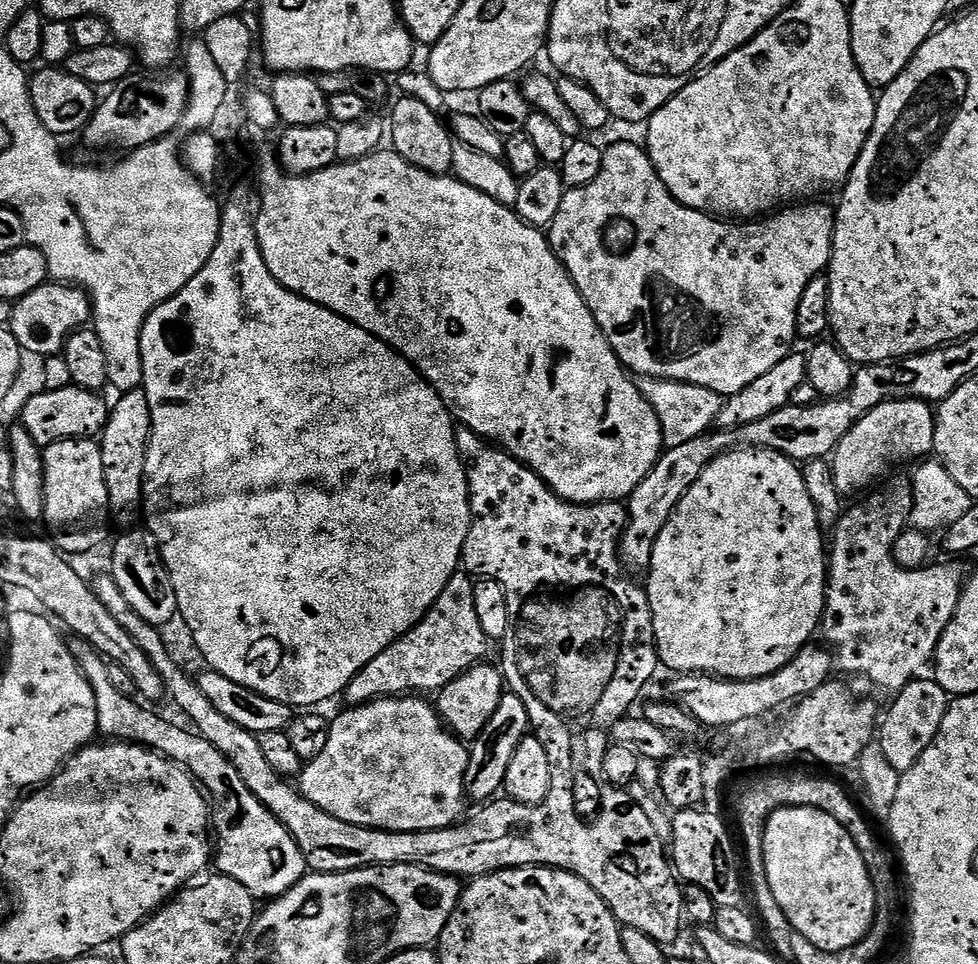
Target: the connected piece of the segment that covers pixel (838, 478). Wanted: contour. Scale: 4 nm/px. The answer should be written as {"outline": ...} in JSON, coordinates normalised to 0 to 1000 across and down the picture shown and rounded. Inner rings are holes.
{"outline":[[[908,415],[899,419],[894,425],[885,428],[874,442],[855,461],[855,467],[849,474],[853,504],[861,512],[879,510],[882,506],[891,507],[896,497],[903,490],[911,488],[915,481],[924,481],[927,477],[940,478],[948,474],[955,466],[955,446],[957,445],[957,429],[954,420],[948,415]]]}

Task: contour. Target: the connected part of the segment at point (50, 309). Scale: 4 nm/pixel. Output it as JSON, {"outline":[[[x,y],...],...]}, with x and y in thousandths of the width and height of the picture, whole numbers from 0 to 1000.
{"outline":[[[46,293],[39,301],[31,301],[12,316],[10,342],[21,362],[33,369],[48,371],[64,366],[65,357],[94,332],[94,312],[81,297],[60,293]]]}

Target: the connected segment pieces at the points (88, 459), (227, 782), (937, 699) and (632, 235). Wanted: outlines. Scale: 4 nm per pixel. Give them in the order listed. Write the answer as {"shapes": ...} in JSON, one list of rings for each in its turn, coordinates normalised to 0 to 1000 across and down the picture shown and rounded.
{"shapes":[[[[94,454],[61,456],[58,461],[48,462],[44,471],[47,488],[47,529],[44,543],[49,544],[53,551],[52,559],[62,573],[75,578],[96,572],[109,558],[110,544],[112,545],[108,492],[101,460]]],[[[78,662],[73,665],[74,682],[80,687],[88,707],[96,716],[96,728],[100,737],[98,754],[103,765],[115,770],[145,772],[157,780],[186,793],[192,802],[208,816],[216,827],[215,855],[219,860],[219,900],[226,909],[247,915],[256,927],[270,936],[277,936],[283,929],[290,929],[316,904],[305,873],[297,869],[297,861],[256,824],[252,811],[247,811],[239,790],[226,782],[204,760],[193,757],[187,750],[175,751],[164,743],[158,743],[142,725],[125,720],[112,704],[111,686],[107,685],[93,668]]],[[[938,703],[931,705],[922,717],[911,723],[912,731],[908,740],[903,740],[898,751],[898,769],[902,776],[902,782],[914,795],[914,799],[925,801],[930,799],[947,782],[947,774],[955,770],[959,757],[963,753],[963,745],[967,745],[967,737],[971,729],[971,723],[967,716],[955,703]]],[[[638,145],[635,149],[621,150],[618,154],[616,177],[611,179],[611,185],[607,185],[607,189],[578,198],[575,214],[571,222],[566,222],[566,230],[559,238],[558,244],[566,263],[583,284],[591,305],[595,305],[603,326],[607,326],[616,346],[620,346],[628,367],[643,387],[664,394],[688,394],[718,400],[743,413],[755,409],[755,405],[763,405],[763,400],[767,400],[771,392],[779,392],[779,388],[783,388],[787,380],[796,380],[796,376],[800,376],[800,371],[804,371],[811,364],[810,356],[815,356],[814,327],[820,301],[824,301],[831,288],[839,285],[851,271],[855,222],[850,215],[847,217],[845,213],[834,211],[838,210],[818,210],[798,218],[803,220],[794,219],[789,222],[794,224],[786,223],[772,230],[741,230],[739,227],[729,226],[723,220],[715,220],[694,212],[685,201],[685,197],[681,197],[677,185],[673,185],[673,176],[662,157],[655,150],[653,154],[652,150]]]]}

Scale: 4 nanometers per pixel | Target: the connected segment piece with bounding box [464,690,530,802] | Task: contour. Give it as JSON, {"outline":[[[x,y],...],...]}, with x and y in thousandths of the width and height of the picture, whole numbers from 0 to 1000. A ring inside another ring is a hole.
{"outline":[[[522,716],[516,717],[514,724],[509,728],[509,737],[505,737],[493,761],[489,761],[479,776],[474,825],[480,831],[502,831],[514,818],[517,798],[526,786],[526,778],[530,778],[530,770],[534,770],[534,766],[541,762],[541,759],[540,738],[534,724],[527,722]]]}

